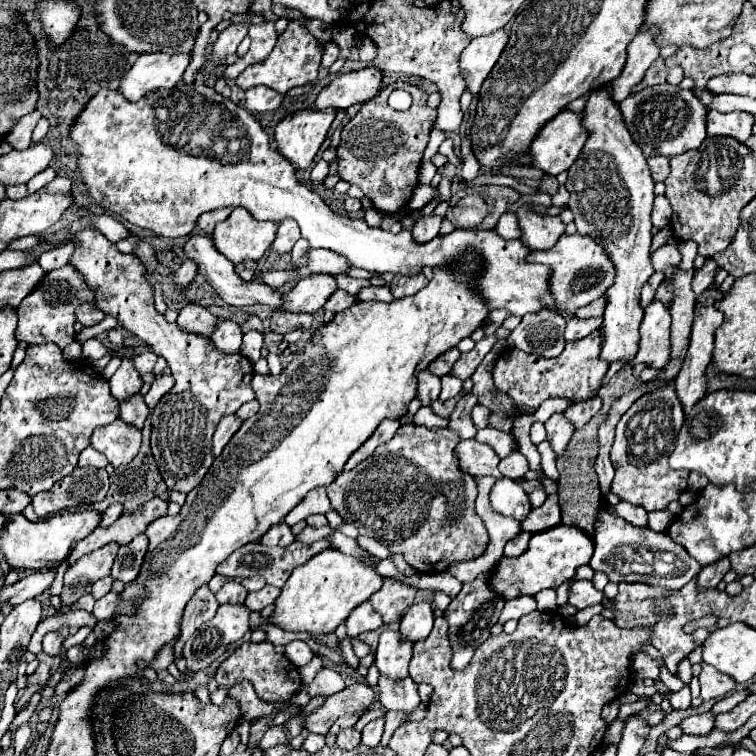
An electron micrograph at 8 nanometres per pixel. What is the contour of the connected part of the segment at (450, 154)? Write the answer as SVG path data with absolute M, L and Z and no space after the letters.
M446 138L443 143L440 145L439 153L443 154L446 156L449 160L450 163L458 166L462 163L462 160L458 158L454 152L454 145L453 141L450 138Z

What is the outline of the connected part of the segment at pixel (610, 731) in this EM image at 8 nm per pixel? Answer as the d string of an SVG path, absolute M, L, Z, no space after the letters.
M615 719L609 727L607 727L607 733L605 733L605 745L619 745L621 741L621 735L623 735L623 725L625 725L627 719Z

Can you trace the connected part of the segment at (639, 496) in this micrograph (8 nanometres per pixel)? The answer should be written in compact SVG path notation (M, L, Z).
M673 387L657 389L639 397L629 411L617 423L615 443L611 447L611 461L615 467L615 479L611 491L633 505L641 505L647 511L665 509L669 501L679 499L687 489L687 471L671 471L667 459L675 447L675 437L683 425L685 411Z

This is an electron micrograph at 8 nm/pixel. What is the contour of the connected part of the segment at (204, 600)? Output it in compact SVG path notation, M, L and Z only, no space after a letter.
M207 585L199 587L197 593L195 593L195 595L191 597L191 601L187 603L185 613L183 613L181 635L179 635L179 641L177 641L175 647L173 647L173 651L175 651L175 661L183 657L183 645L185 645L185 641L195 633L195 629L197 629L203 621L207 621L207 619L211 619L211 617L215 615L217 607L219 607L219 603L217 603L215 595L209 591L209 587L207 587Z

